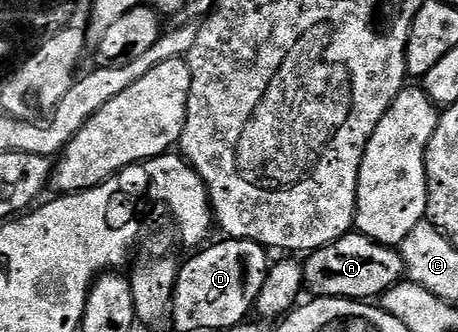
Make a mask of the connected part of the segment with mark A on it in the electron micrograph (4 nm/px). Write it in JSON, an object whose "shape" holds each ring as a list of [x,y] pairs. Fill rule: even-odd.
{"shape":[[[350,231],[330,245],[312,250],[304,258],[305,289],[314,298],[346,297],[348,301],[379,299],[406,276],[404,259],[394,246],[380,245],[363,234]]]}

